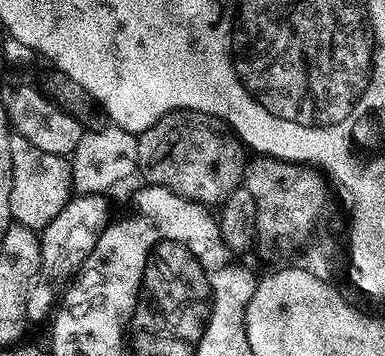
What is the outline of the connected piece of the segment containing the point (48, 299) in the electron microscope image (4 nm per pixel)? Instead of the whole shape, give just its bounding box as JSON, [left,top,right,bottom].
[26,195,109,323]

